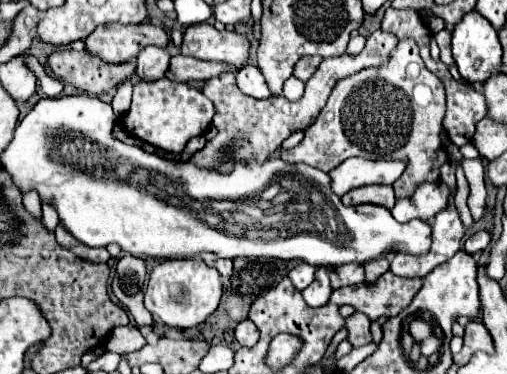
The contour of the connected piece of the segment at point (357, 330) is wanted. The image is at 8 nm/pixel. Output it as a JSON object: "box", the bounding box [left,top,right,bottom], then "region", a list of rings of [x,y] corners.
{"box":[346,313,372,347],"region":[[[352,313],[346,317],[346,329],[348,329],[348,341],[352,347],[362,347],[372,341],[370,335],[370,319],[364,313]]]}

